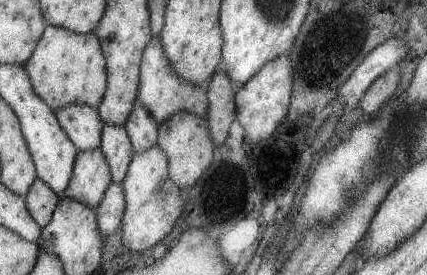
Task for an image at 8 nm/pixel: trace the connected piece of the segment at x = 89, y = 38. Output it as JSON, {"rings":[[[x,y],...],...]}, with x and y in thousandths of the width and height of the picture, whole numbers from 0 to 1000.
{"rings":[[[112,87],[56,247],[84,342],[126,407],[159,378],[201,378],[230,396],[244,360],[251,320],[248,218],[239,160],[220,116],[178,124],[155,102]]]}

